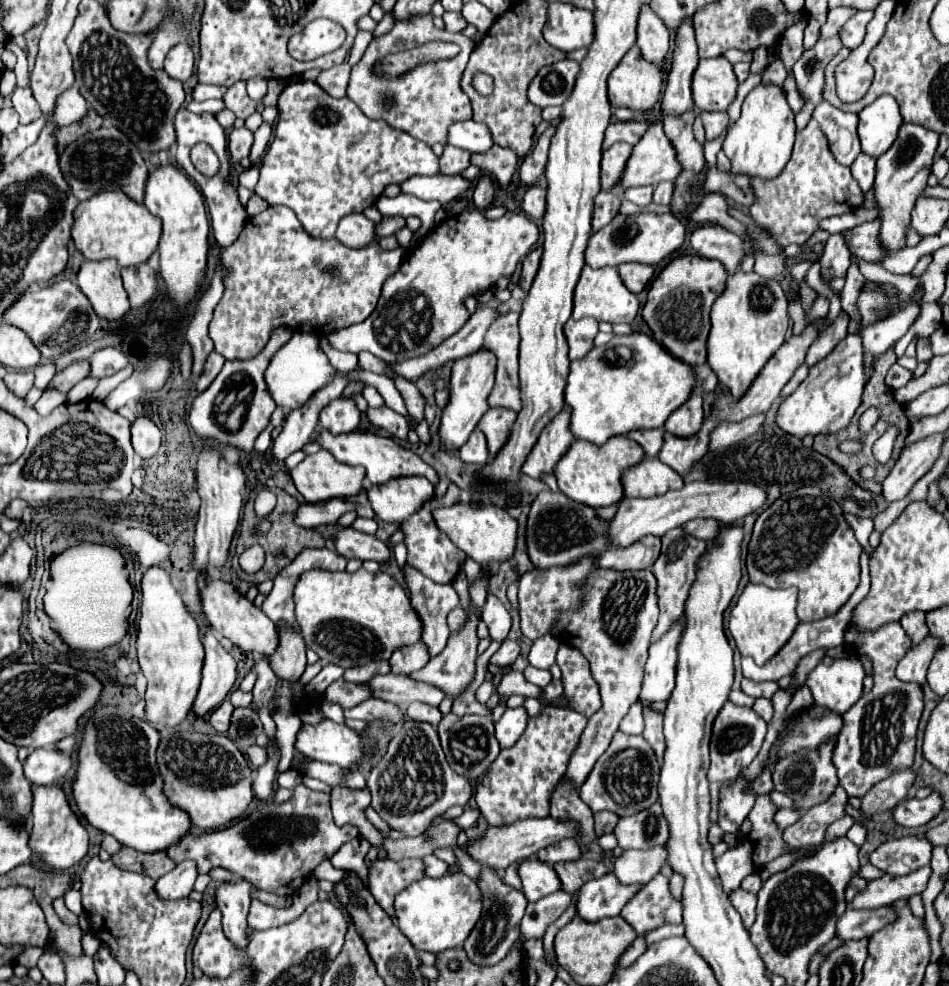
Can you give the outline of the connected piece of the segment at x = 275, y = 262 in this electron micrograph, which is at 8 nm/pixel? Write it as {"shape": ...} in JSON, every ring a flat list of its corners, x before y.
{"shape":[[268,207,268,209,262,211,260,215,250,217,248,223,244,225,244,231,242,231,240,237,236,239,236,243,232,243,232,245,222,253,222,261,224,261,226,267,230,267,230,275,228,275,226,281,224,281,224,285,226,285,224,297,222,297,220,303,216,305,216,309,214,309,214,319,210,321,210,339,214,341,214,351,220,353,220,355,224,355,226,359,250,359,250,357,254,357,256,353,260,353,260,349,266,345,266,341,268,341,268,337,270,337,270,331,276,329,276,327,280,327,280,325,290,327,290,329,294,329,294,331,310,331,310,333,322,337,322,335,328,335,328,333,332,333,332,331,340,331,342,327,350,327,350,325,354,325,354,323,362,323,362,321,374,311,384,281,386,281,394,271,398,271,398,267,400,267,400,263,402,263,402,259,404,259,404,255,400,253,400,249,386,251,386,249,380,247,378,241,380,241,384,235,394,235,394,233,396,233,398,229,402,229,402,227,406,227,406,219,404,219,404,217,382,217,382,221,376,223,376,239,374,239,372,243,368,243,368,247,350,249,350,247,346,247,344,243,340,243,338,239,322,239,322,241,320,241,320,239,312,239,312,237,304,231,302,223,296,219,296,213,294,213,292,209,288,209,288,207]]}

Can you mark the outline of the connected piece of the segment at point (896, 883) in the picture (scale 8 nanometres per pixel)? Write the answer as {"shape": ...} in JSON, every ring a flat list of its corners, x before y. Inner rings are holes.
{"shape":[[920,867,908,875,884,875,868,883,868,887,856,895,852,901,854,909,874,909,882,905,892,905,898,899,906,899,914,893,922,893,926,889,928,877,932,869]]}

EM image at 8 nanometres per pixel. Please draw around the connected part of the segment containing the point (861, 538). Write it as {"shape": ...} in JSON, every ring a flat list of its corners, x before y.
{"shape":[[846,515,846,521,848,521,850,527,854,529,854,535,856,535,858,543,864,547,864,551,866,551,866,553,872,553,872,547,870,547,870,543,868,543,868,537,870,537,870,533,872,533,872,529,874,529,872,519,860,519,860,517,854,517,854,515]]}

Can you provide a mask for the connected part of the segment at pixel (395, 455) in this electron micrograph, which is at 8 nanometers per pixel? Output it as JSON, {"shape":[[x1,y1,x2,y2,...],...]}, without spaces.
{"shape":[[320,431,320,435,316,437,316,443,320,447,328,449,340,463,366,467,366,477,374,485,386,483,392,477,406,477,406,475,424,475,434,485,438,483,436,471,430,465,426,465,416,453,412,453,408,449,402,449,392,439,382,439,380,435,376,435,372,431,350,431,348,435,328,435,328,431]]}

